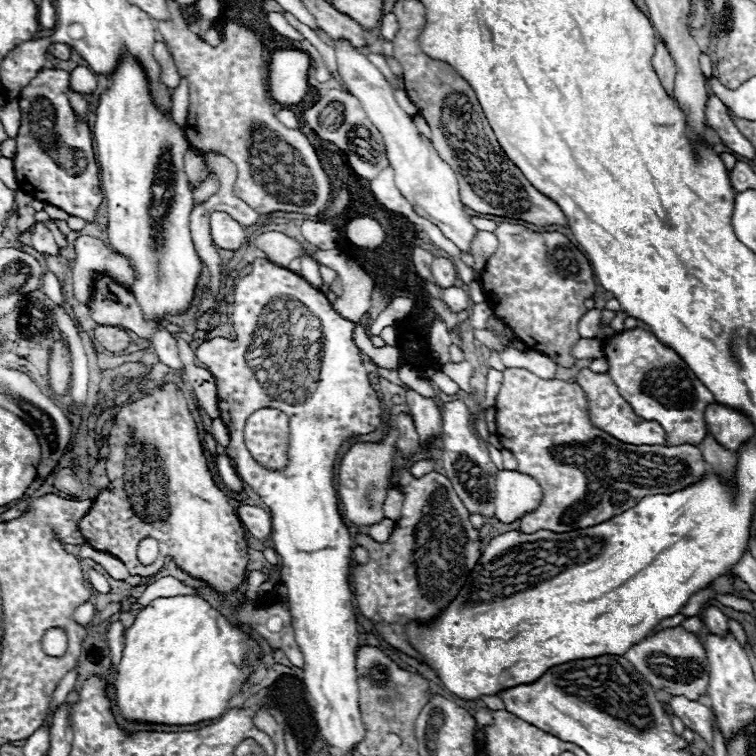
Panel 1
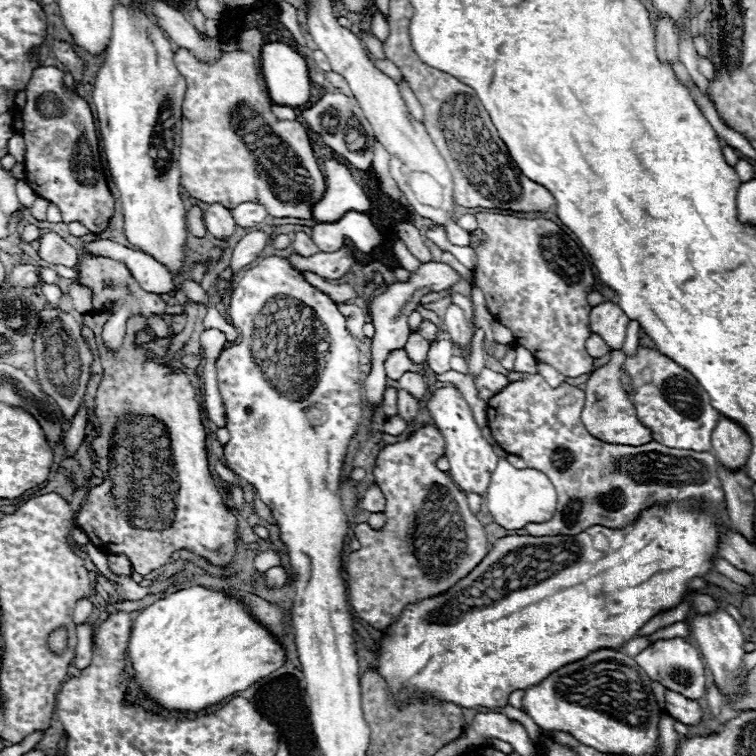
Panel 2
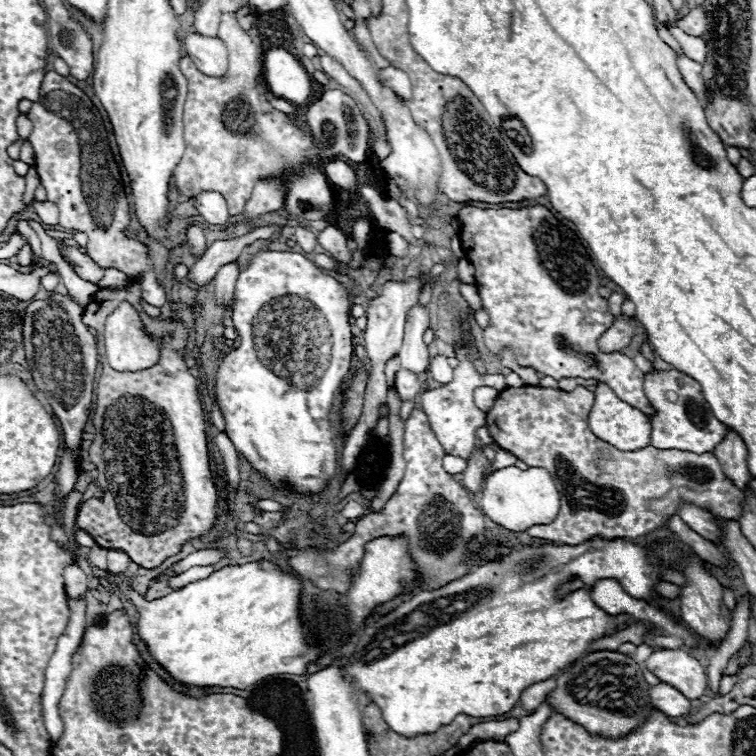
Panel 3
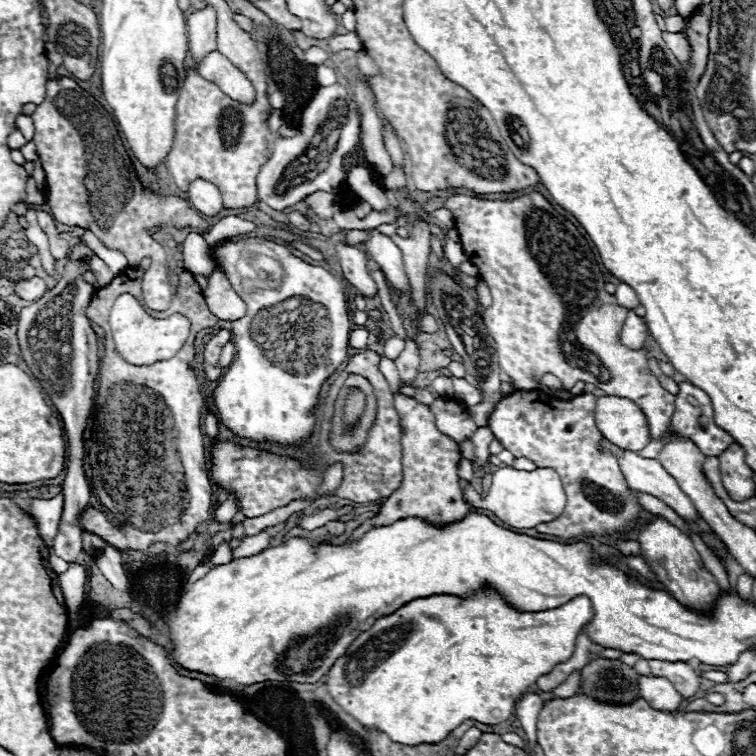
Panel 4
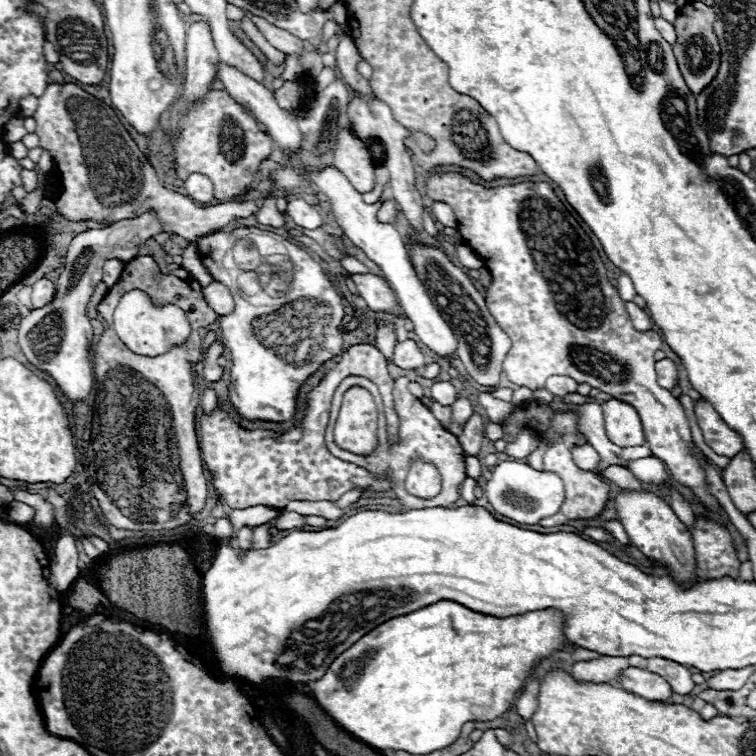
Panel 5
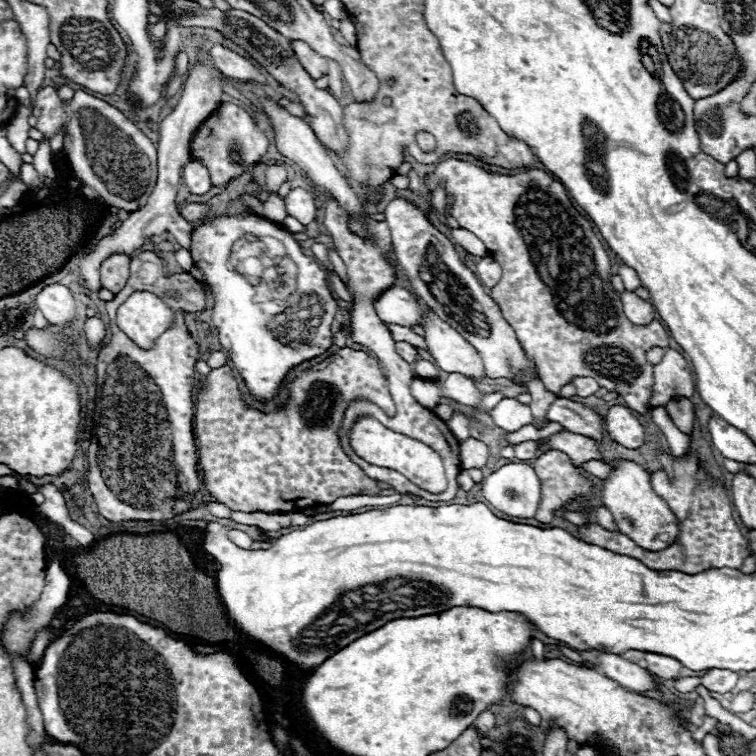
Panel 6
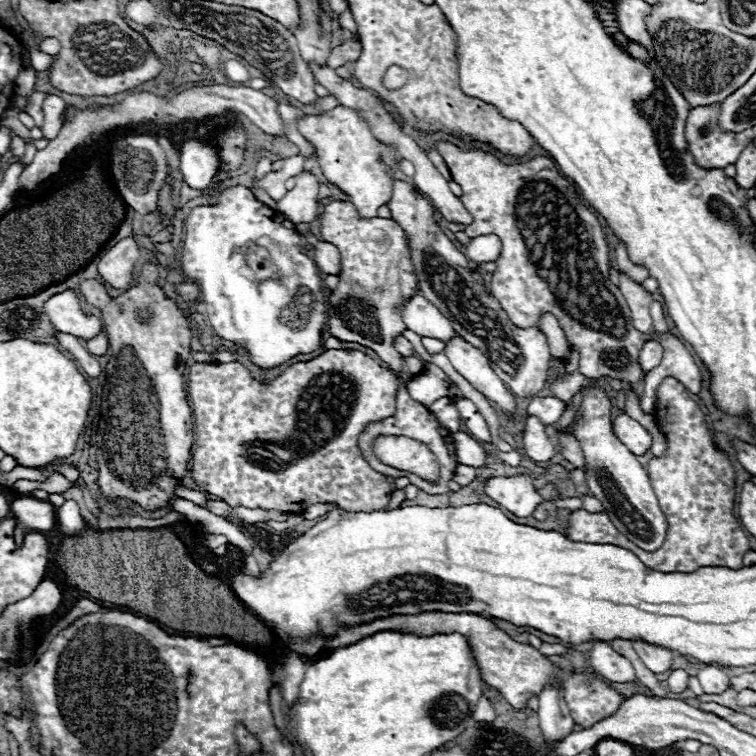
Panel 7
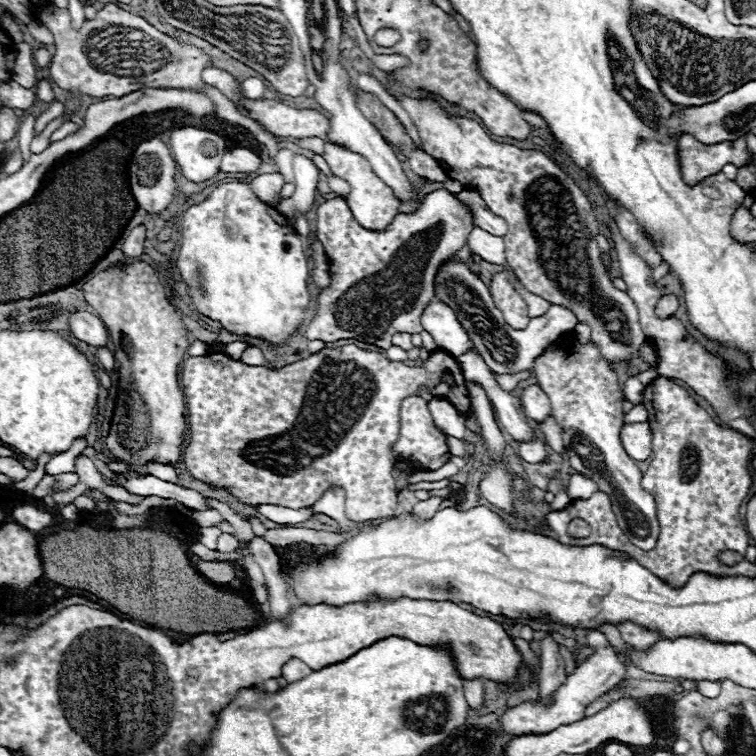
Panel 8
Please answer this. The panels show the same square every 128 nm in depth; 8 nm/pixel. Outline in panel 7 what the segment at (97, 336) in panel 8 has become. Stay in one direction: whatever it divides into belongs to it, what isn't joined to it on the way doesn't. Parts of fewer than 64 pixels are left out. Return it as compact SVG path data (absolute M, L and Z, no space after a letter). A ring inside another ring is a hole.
M72 290L50 296L44 302L44 314L50 318L56 330L84 340L94 338L102 328L102 322L96 316L88 316L80 310L78 296Z

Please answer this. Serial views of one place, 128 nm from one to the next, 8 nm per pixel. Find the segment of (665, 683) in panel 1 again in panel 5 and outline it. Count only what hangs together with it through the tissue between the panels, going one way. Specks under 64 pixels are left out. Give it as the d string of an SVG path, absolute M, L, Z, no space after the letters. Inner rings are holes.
M650 658L648 660L648 670L654 674L660 674L676 694L690 694L694 688L692 682L692 672L676 662L664 660L664 658Z

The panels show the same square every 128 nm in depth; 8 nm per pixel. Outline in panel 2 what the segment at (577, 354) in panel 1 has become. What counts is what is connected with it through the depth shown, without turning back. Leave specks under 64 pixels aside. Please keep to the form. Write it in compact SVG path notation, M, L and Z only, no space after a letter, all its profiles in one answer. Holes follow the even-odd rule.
M592 334L592 336L586 340L586 352L588 352L592 358L600 358L600 356L608 354L610 348L606 346L606 342L604 342L600 336L594 336L594 334Z

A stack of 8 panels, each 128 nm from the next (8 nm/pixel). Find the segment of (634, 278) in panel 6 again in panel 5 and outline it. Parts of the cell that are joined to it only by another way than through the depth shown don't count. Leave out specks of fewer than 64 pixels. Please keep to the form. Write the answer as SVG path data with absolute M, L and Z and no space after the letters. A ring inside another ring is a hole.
M622 274L622 276L618 278L618 286L616 286L616 290L618 290L618 294L620 294L620 298L622 298L624 302L632 302L634 296L636 296L634 284L632 284L632 280L630 280L626 274Z

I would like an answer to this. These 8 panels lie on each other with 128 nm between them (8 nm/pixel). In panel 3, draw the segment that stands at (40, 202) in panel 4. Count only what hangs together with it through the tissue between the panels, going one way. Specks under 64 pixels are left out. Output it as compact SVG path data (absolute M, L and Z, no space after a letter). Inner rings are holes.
M32 202L32 208L40 216L42 224L50 224L50 226L52 224L58 224L58 208L54 204L50 204L50 202L42 202L42 204Z

